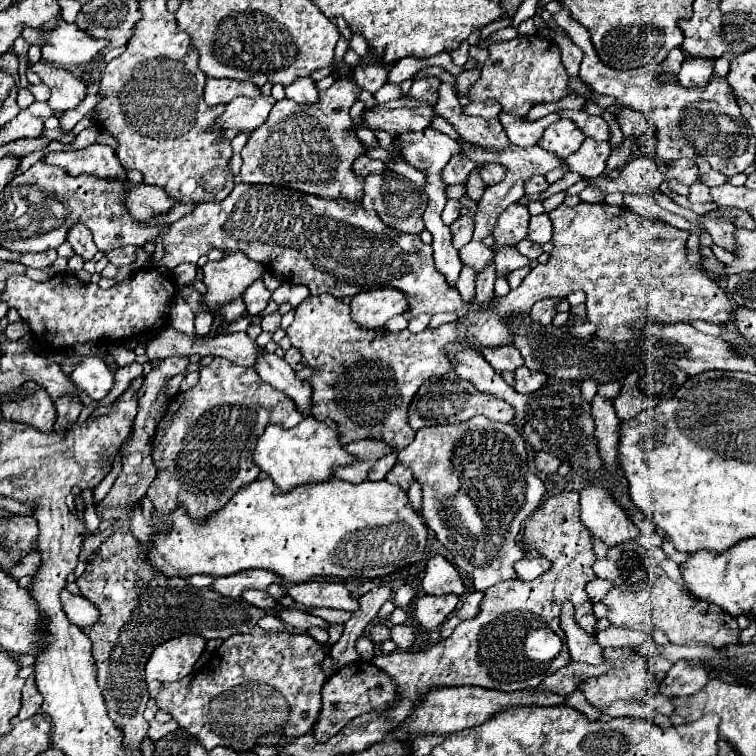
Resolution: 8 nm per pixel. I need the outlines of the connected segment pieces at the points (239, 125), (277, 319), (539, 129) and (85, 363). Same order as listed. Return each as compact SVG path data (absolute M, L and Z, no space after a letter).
M259 95L255 99L249 97L237 97L231 103L227 103L225 113L217 119L219 127L225 129L241 129L245 133L251 133L261 123L265 123L269 111L273 109L273 95Z
M277 311L277 313L271 313L271 315L265 315L265 317L261 319L261 327L263 327L263 331L273 333L279 325L281 325L281 313L279 313L279 311Z
M556 112L535 121L527 121L523 117L513 117L509 113L501 113L499 115L499 121L501 121L509 141L513 145L519 145L519 147L537 145L541 135L543 135L543 131L559 119L560 117Z
M85 357L73 371L73 381L95 401L103 399L113 387L113 371L101 357Z

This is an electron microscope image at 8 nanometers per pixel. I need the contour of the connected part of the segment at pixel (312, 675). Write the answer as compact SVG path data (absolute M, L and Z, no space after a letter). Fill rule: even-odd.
M253 627L249 635L233 635L211 653L209 661L197 671L177 683L163 683L155 695L157 707L167 711L181 729L197 737L203 747L231 747L235 751L249 751L251 745L279 745L283 739L305 735L313 729L313 721L321 709L321 687L325 683L325 671L321 663L325 659L325 647L319 645L307 633L281 633Z

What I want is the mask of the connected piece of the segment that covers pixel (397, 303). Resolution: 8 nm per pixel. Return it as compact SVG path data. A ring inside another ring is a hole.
M373 289L351 297L351 315L367 329L381 329L391 317L405 311L407 299L397 289Z

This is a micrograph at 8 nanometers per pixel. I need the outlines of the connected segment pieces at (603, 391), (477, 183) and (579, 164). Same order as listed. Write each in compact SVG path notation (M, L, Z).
M605 383L605 385L599 385L597 389L597 395L609 401L613 401L619 393L621 393L621 383Z
M469 179L469 183L467 183L465 187L467 187L467 195L469 195L473 201L479 201L487 185L485 185L481 179Z
M585 139L581 149L565 159L569 171L575 171L583 177L599 177L605 171L605 163L611 155L611 145L607 141L599 143L593 139Z

